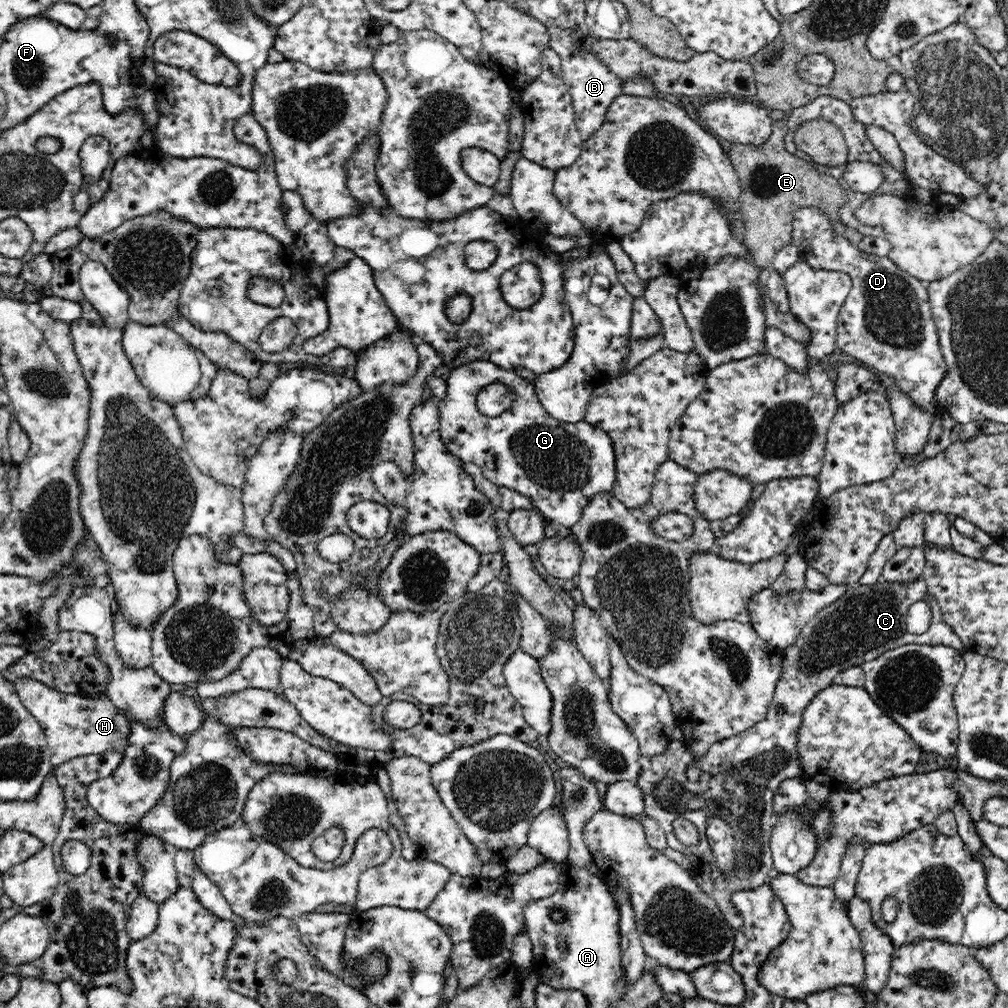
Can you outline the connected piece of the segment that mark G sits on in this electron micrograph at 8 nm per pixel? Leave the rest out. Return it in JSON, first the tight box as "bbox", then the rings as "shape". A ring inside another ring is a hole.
{"bbox":[436,358,616,528],"shape":[[[478,358],[474,361],[462,362],[450,371],[450,377],[445,380],[447,383],[445,396],[436,400],[436,408],[440,411],[441,440],[452,455],[456,455],[463,462],[476,464],[490,482],[528,497],[544,519],[555,520],[568,528],[579,522],[584,507],[594,496],[610,492],[614,488],[616,482],[615,442],[605,430],[588,424],[586,420],[564,423],[550,416],[539,401],[533,383],[522,379],[515,371],[499,368],[489,360]],[[494,383],[504,383],[504,386],[508,386],[515,394],[512,406],[502,412],[502,420],[489,418],[477,407],[479,392]]]}

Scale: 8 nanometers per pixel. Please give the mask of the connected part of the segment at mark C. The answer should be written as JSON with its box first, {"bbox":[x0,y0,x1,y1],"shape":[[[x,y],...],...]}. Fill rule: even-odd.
{"bbox":[635,576,962,929],"shape":[[[922,576],[908,583],[884,582],[868,587],[860,585],[856,590],[848,588],[846,595],[817,612],[808,621],[808,624],[803,626],[796,640],[788,648],[782,650],[780,680],[776,682],[772,702],[769,704],[766,718],[762,722],[739,735],[714,743],[702,756],[695,756],[695,753],[692,753],[681,741],[672,742],[662,755],[652,758],[650,769],[644,768],[642,775],[635,780],[638,789],[644,794],[644,814],[660,823],[662,830],[666,833],[668,847],[683,853],[688,858],[687,860],[692,862],[700,889],[716,901],[724,919],[733,929],[739,929],[744,922],[742,914],[732,903],[732,896],[736,891],[751,891],[769,884],[772,874],[775,873],[771,854],[771,832],[778,820],[775,812],[775,796],[784,780],[802,777],[799,766],[797,766],[796,732],[800,728],[801,717],[809,701],[821,689],[832,685],[839,672],[846,668],[861,666],[862,663],[874,660],[889,649],[898,648],[902,644],[943,645],[952,647],[956,651],[962,651],[962,639],[948,624],[944,623],[937,607],[932,609],[931,624],[926,632],[912,633],[907,629],[907,612],[912,605],[920,601],[931,605],[934,603],[926,591]],[[692,766],[700,770],[700,780],[698,781],[688,781],[686,772]],[[714,816],[722,818],[732,828],[734,857],[736,857],[733,859],[732,872],[719,870],[711,845],[705,839],[698,840],[696,846],[685,847],[676,839],[673,831],[672,822],[682,818],[690,820],[696,825],[698,832],[704,834],[708,820]]]}

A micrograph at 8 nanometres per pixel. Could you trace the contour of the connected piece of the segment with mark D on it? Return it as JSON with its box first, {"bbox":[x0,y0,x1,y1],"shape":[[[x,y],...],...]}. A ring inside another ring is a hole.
{"bbox":[791,208,948,416],"shape":[[[800,208],[791,225],[791,244],[797,246],[801,259],[815,269],[846,272],[853,282],[838,316],[838,349],[873,370],[884,372],[886,378],[894,378],[894,386],[919,410],[934,416],[941,413],[935,392],[948,372],[948,365],[944,361],[926,284],[904,272],[890,257],[860,251],[836,233],[830,219],[819,208]]]}

